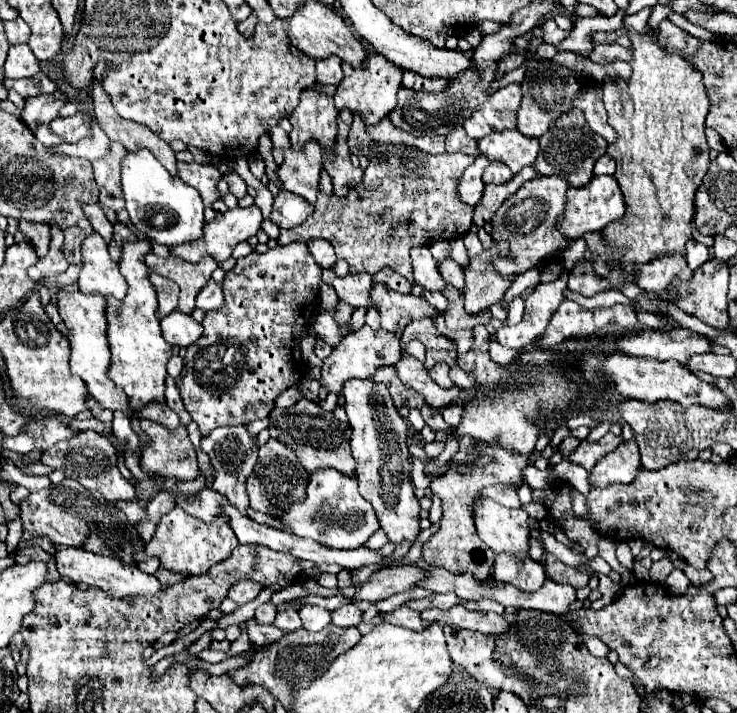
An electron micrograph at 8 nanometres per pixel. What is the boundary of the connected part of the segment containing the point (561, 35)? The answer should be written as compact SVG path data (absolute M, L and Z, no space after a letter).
M548 18L548 20L542 24L542 30L544 30L544 42L548 42L548 44L560 44L562 40L566 40L566 38L570 36L570 30L558 28L552 18Z

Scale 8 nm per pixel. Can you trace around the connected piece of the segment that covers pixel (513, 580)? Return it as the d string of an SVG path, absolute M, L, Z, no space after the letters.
M502 552L494 560L494 574L492 574L492 578L498 580L498 582L510 582L518 590L534 592L546 580L546 572L544 572L542 562L536 562L530 556L520 560L520 558L512 556L512 554Z

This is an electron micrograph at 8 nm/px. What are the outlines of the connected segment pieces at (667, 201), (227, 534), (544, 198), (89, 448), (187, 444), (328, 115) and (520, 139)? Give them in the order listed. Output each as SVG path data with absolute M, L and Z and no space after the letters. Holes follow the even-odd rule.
M624 26L628 30L630 42L632 42L632 76L626 80L626 90L618 86L616 76L606 76L602 80L602 90L604 90L604 106L608 112L608 122L610 126L618 132L618 138L614 144L608 146L608 154L616 160L616 180L622 188L624 202L626 202L626 212L620 220L608 224L602 234L606 238L606 244L610 246L628 246L628 254L624 258L610 258L610 256L598 256L592 254L592 264L594 270L600 276L610 278L614 288L630 280L630 268L634 264L644 264L652 256L658 254L668 254L668 252L682 252L684 254L684 244L686 240L692 238L690 230L690 218L694 214L694 192L700 186L710 160L708 160L708 144L704 136L704 120L710 108L702 76L696 72L696 68L686 60L686 56L678 52L666 52L658 46L658 36L650 30L644 34L638 34L630 26ZM604 262L618 262L620 268L608 270Z
M176 506L172 512L162 516L162 520L156 526L156 532L152 540L146 544L144 552L148 556L158 556L160 564L166 570L184 572L184 574L202 574L208 572L208 568L216 562L222 562L230 556L230 552L238 546L238 540L226 522L226 518L216 518L214 522L206 524L200 518L194 518L186 514L180 506Z
M538 176L530 182L526 182L516 194L512 194L500 208L498 212L494 214L494 220L492 220L492 238L496 240L508 240L510 248L508 248L508 256L500 256L500 258L494 258L494 268L502 274L502 276L518 276L530 268L536 268L536 266L546 266L550 262L552 256L556 254L562 254L574 240L568 240L558 228L556 228L556 222L558 218L562 216L564 208L566 208L566 190L568 190L568 182L560 176Z
M94 430L78 432L70 440L62 440L58 444L54 444L54 448L50 448L42 454L40 462L54 470L62 470L66 478L78 480L86 490L100 492L110 502L132 500L136 496L134 486L120 474L120 470L116 466L116 448L108 442L108 438L100 436Z
M144 420L144 434L150 442L142 448L142 472L172 476L178 480L192 480L198 476L196 452L184 426L170 432L156 422Z
M316 84L304 88L300 104L288 116L294 130L288 134L294 148L300 148L306 140L316 138L322 146L334 144L336 138L336 106L334 98L318 90Z
M514 128L514 130L502 130L502 132L492 132L492 134L484 136L482 140L478 140L478 148L490 160L502 160L516 174L524 166L532 166L536 162L536 156L538 156L538 138L528 138L520 130Z

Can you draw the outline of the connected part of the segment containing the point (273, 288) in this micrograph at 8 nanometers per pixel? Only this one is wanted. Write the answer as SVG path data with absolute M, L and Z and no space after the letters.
M306 242L276 246L266 254L252 252L246 258L240 258L236 266L226 272L222 282L224 304L222 308L206 314L202 322L204 332L188 346L182 374L176 380L182 402L198 424L202 436L208 436L218 426L238 426L256 418L268 418L276 396L302 380L300 340L302 332L310 328L316 312L320 276L322 268L308 252Z

